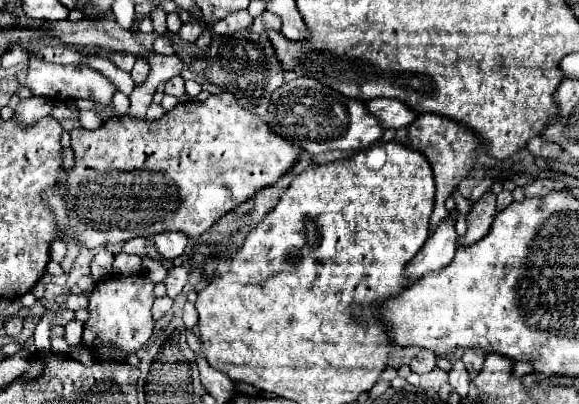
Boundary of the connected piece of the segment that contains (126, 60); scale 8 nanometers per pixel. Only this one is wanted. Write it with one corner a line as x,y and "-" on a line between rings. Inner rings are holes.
111,51
109,53
109,61
113,61
119,69
123,69
123,71
131,71
133,69
133,63
135,63
135,57
133,55
125,55
125,53
115,53
115,51

